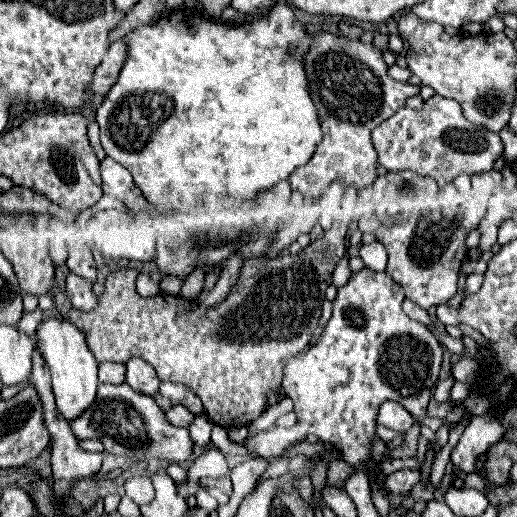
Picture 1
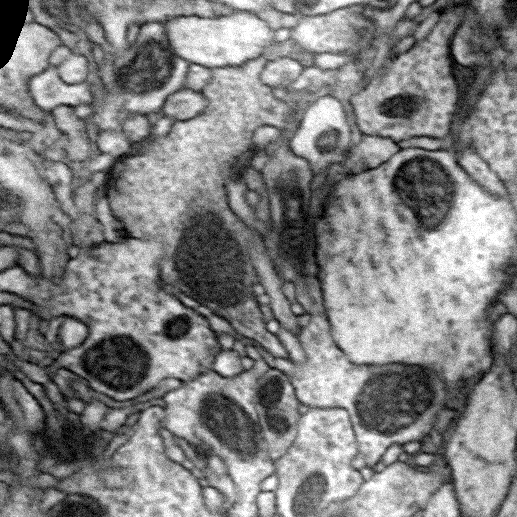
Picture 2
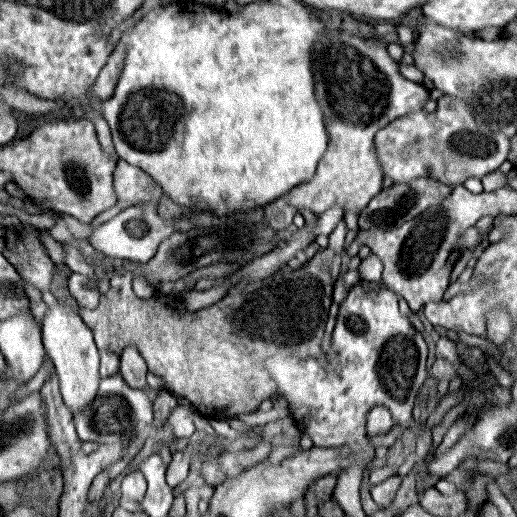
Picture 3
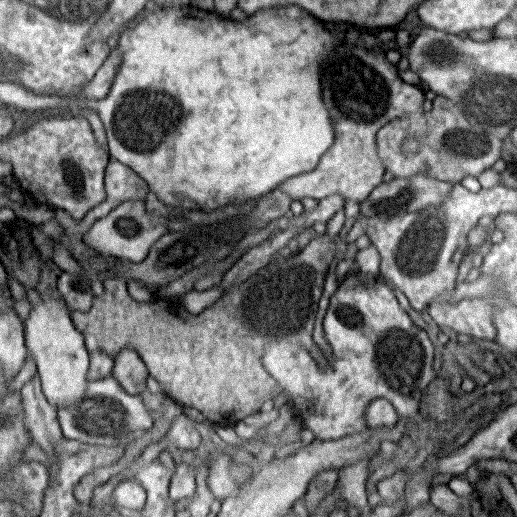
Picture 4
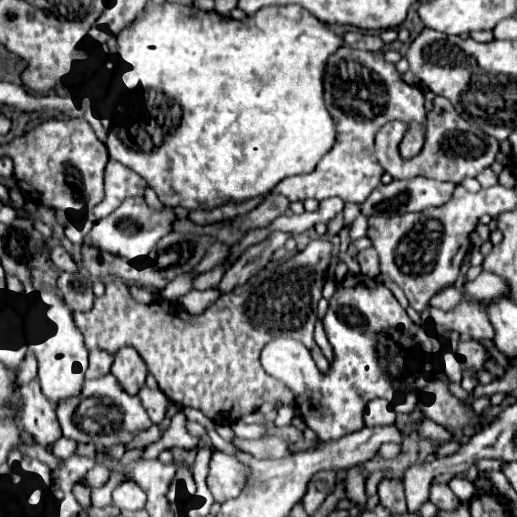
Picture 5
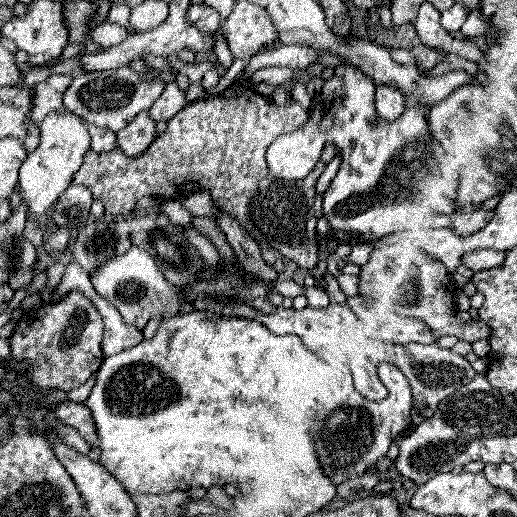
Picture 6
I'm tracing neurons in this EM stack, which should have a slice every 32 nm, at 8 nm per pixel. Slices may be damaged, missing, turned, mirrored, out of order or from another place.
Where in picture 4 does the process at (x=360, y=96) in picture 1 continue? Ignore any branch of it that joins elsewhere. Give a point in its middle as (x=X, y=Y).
(x=362, y=92)

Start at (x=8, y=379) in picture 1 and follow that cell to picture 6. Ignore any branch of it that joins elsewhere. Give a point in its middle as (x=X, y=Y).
(x=3, y=156)

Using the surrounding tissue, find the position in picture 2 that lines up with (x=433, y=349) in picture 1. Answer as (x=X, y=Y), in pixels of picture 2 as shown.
(x=123, y=393)

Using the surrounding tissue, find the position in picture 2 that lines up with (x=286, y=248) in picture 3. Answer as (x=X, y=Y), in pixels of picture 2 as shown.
(x=274, y=286)

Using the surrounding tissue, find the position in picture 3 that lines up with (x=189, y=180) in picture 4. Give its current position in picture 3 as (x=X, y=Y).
(x=202, y=180)

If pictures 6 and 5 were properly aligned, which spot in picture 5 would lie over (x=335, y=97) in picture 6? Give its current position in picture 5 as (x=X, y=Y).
(x=323, y=413)

